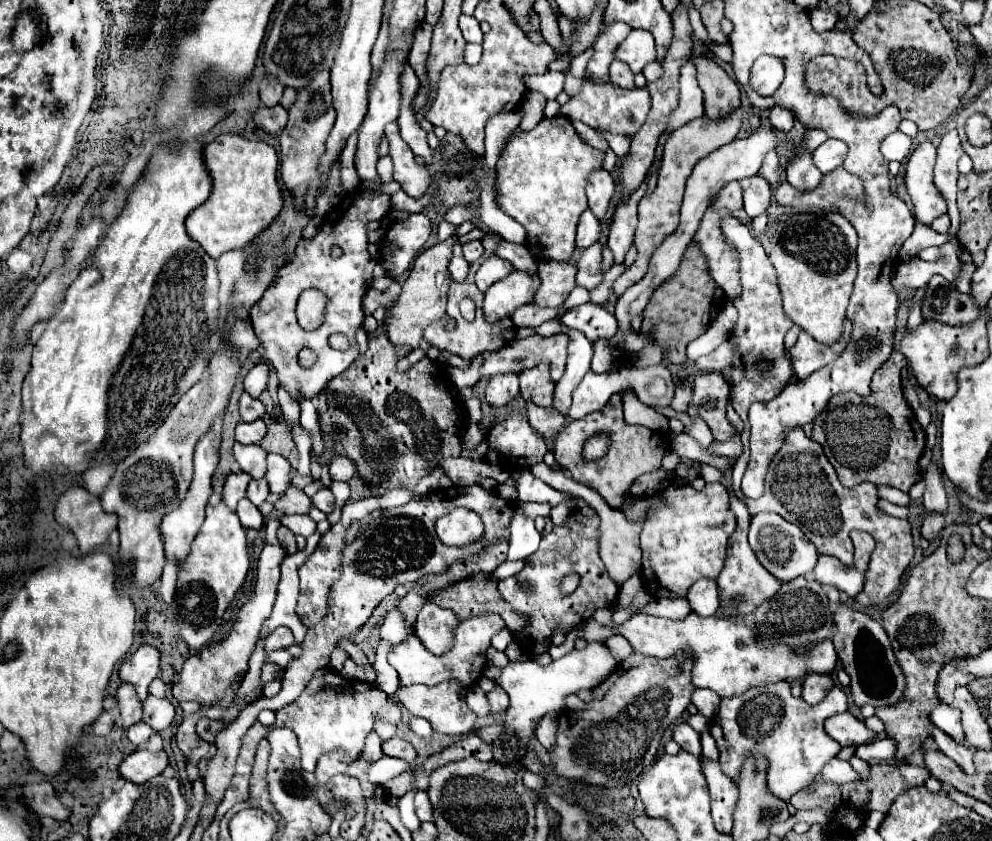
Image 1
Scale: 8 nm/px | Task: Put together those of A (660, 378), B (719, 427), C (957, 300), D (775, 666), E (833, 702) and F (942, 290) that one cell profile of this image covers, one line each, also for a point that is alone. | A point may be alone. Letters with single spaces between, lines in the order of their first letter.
A
B
C F
D
E

